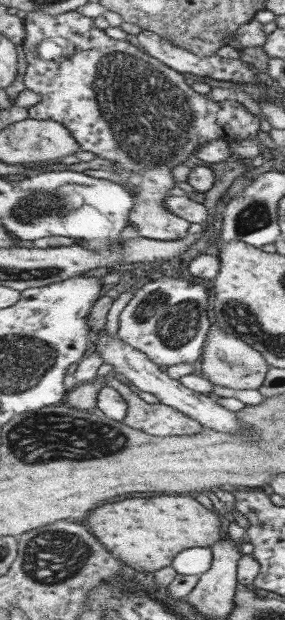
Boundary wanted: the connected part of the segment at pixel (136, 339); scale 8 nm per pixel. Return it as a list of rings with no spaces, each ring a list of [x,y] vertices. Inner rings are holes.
[[[173,272],[155,278],[141,287],[121,312],[118,336],[148,354],[157,365],[195,363],[204,353],[205,341],[212,328],[209,297],[211,291],[206,284],[179,279]]]

